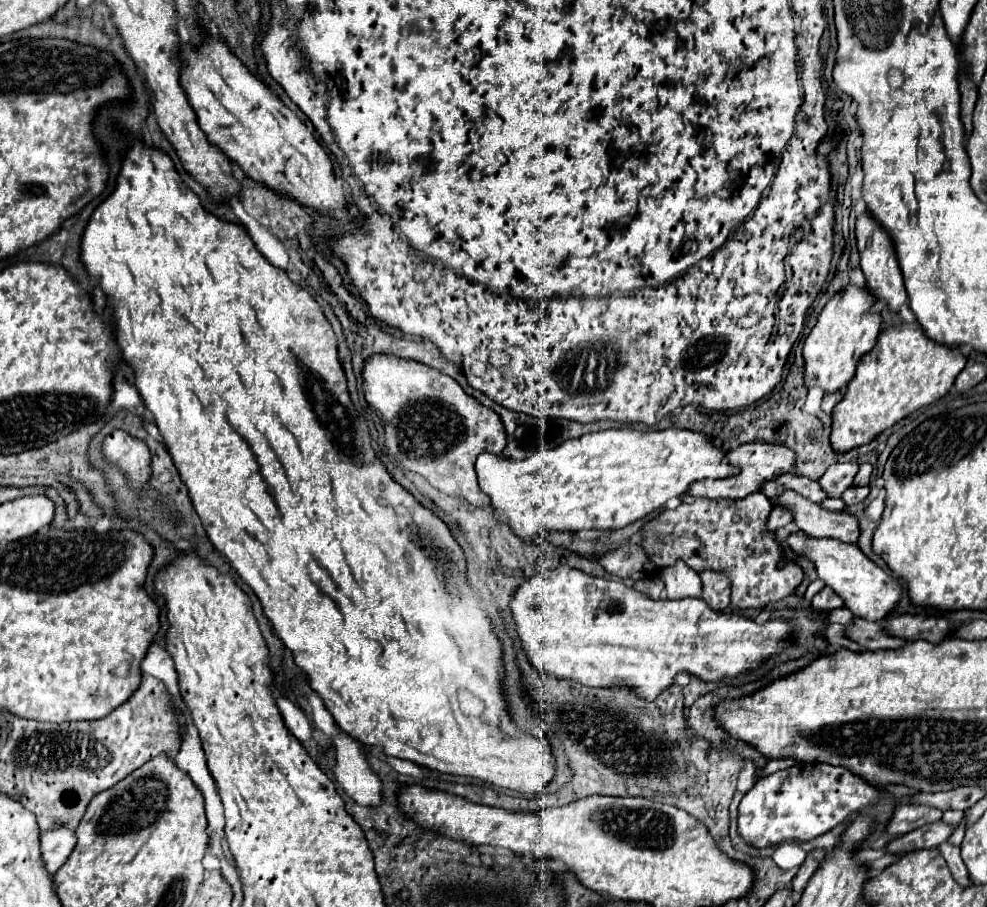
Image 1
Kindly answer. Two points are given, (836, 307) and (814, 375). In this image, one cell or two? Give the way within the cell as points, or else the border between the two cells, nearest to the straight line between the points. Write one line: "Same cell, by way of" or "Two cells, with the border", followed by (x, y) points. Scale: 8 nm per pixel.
Same cell, by way of (834, 345)

